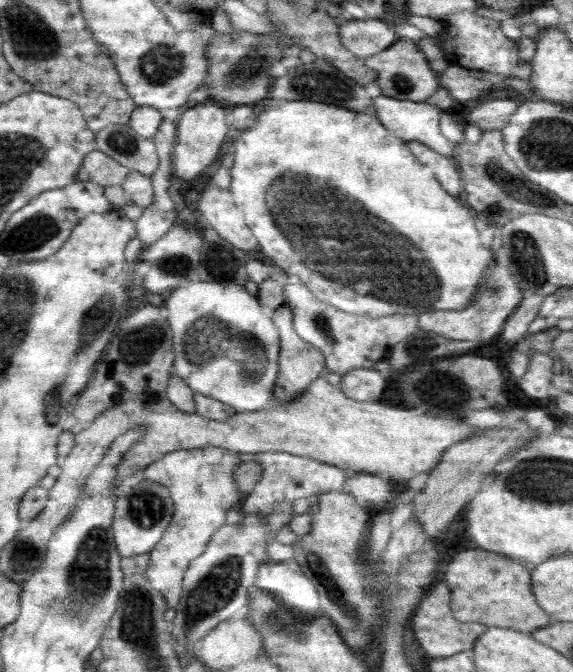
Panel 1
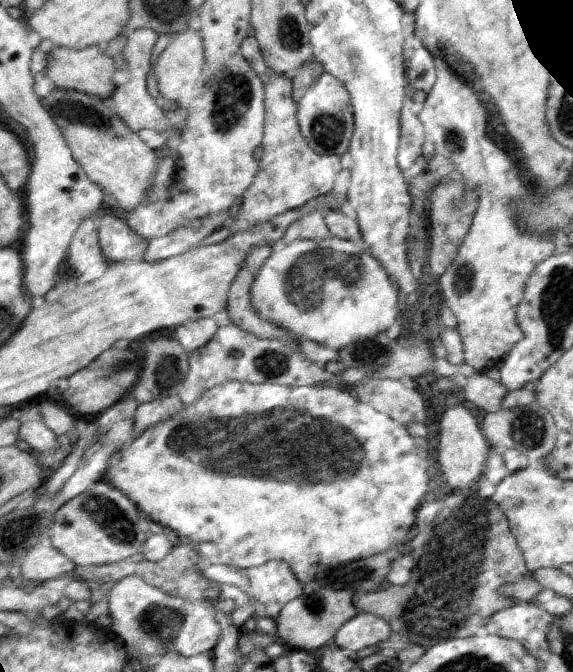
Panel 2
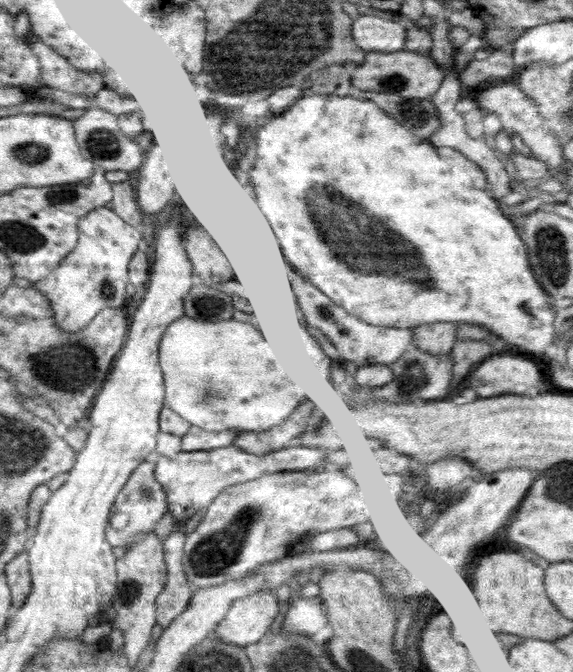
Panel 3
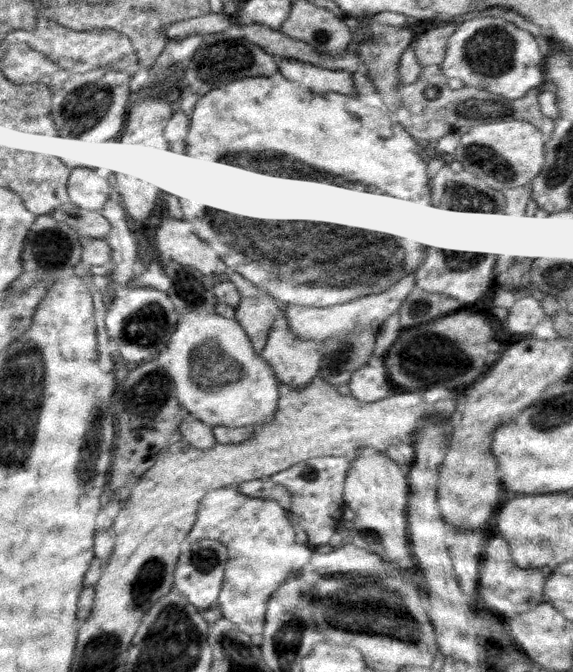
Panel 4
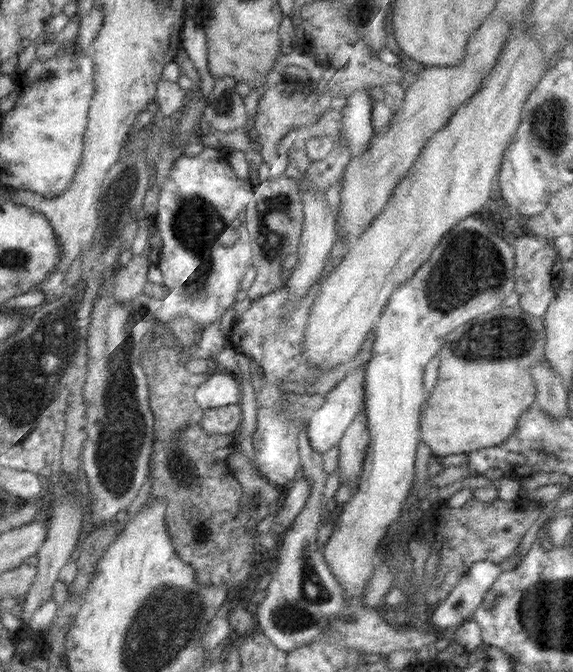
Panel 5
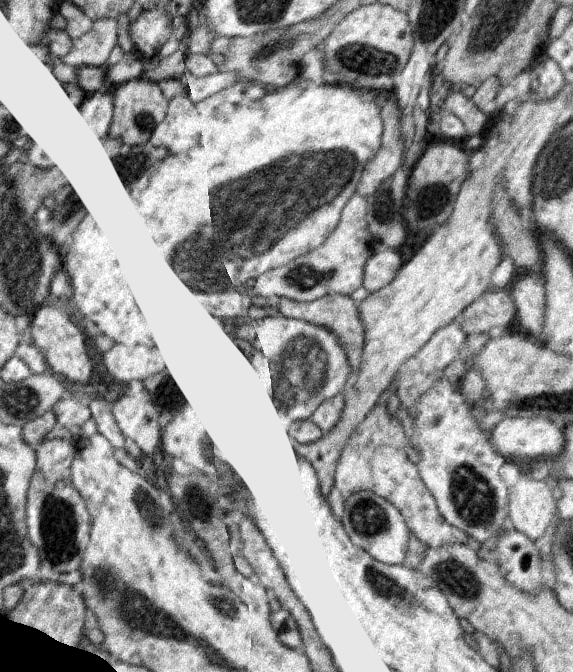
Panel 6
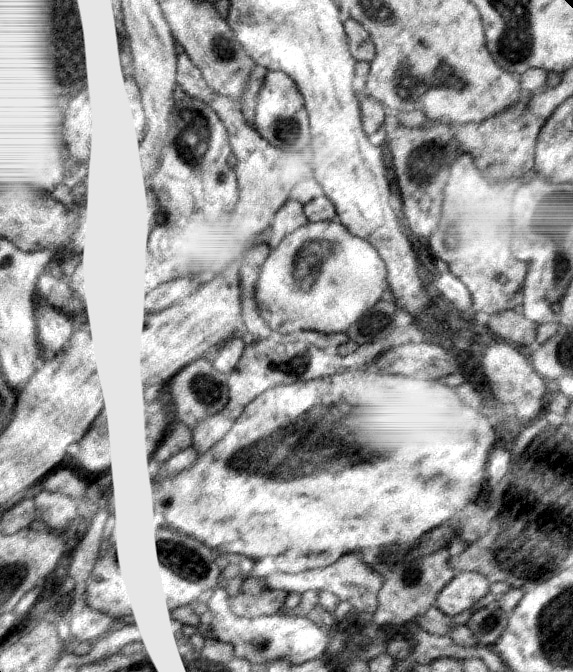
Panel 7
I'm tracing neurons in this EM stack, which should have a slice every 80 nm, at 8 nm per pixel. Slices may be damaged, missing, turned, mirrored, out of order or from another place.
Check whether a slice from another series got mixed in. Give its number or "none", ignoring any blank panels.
5

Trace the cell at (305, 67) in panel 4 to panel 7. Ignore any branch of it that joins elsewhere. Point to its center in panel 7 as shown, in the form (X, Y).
(349, 579)

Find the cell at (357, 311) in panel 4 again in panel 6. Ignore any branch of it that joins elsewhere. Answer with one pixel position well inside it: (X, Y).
(338, 265)

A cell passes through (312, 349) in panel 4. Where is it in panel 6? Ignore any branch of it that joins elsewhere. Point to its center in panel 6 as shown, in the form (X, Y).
(341, 313)

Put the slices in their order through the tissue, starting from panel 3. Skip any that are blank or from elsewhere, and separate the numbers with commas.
3, 7, 2, 6, 1, 4

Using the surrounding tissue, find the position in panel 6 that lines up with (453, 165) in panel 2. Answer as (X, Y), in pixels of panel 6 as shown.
(216, 591)

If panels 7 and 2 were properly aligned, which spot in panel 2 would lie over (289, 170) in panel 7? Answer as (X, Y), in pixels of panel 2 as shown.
(318, 175)

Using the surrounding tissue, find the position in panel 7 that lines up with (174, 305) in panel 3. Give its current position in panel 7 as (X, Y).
(392, 294)

